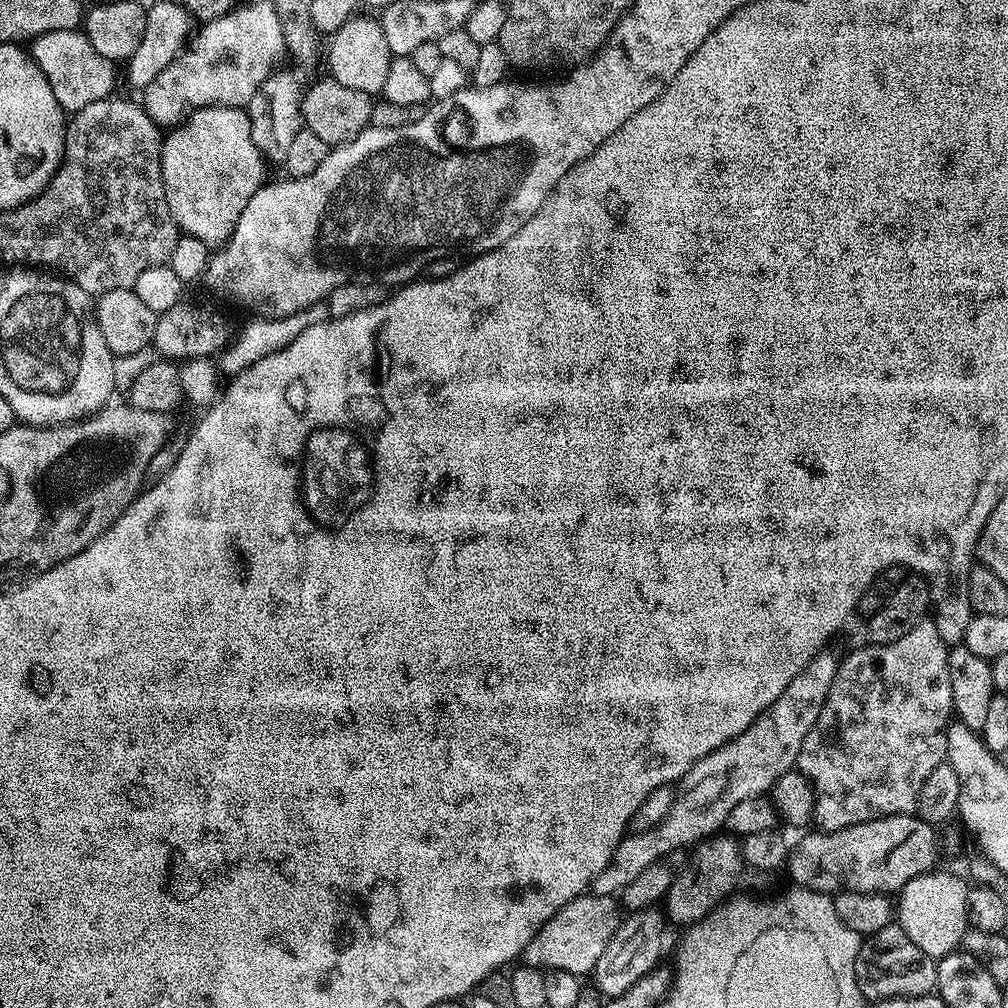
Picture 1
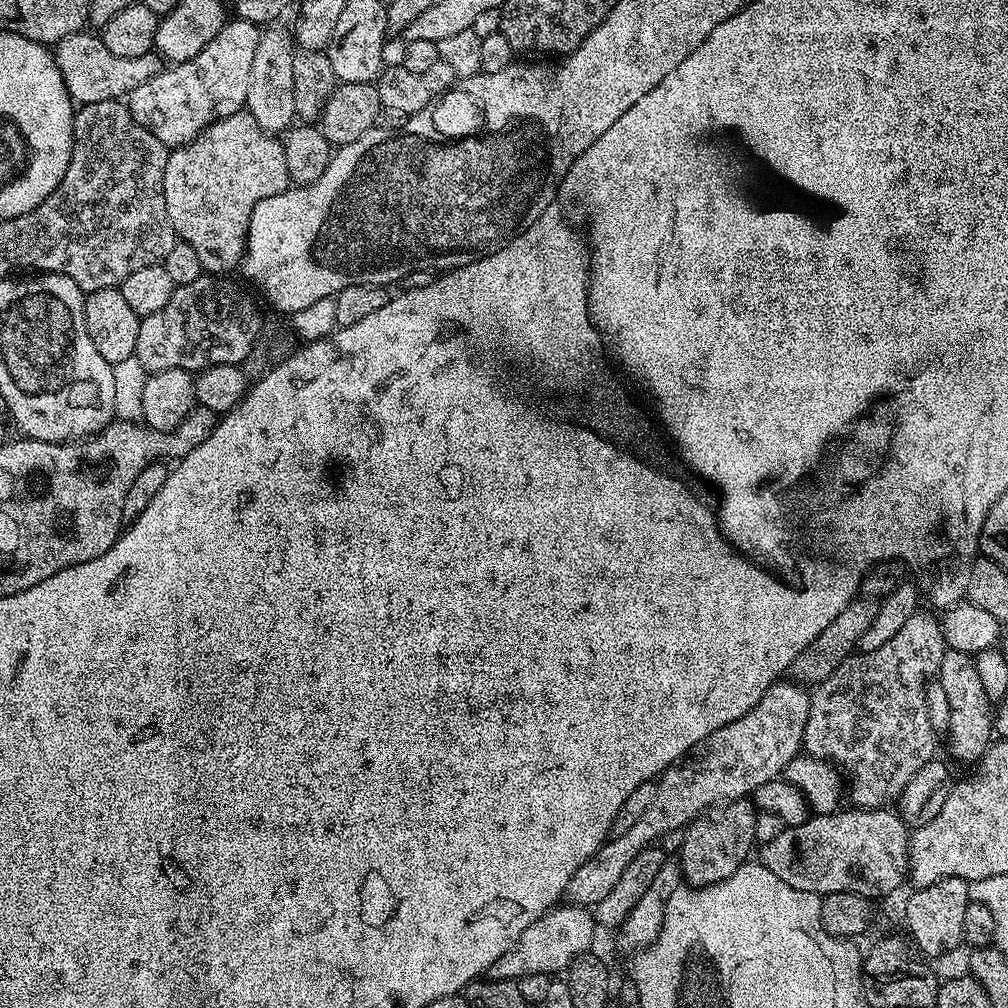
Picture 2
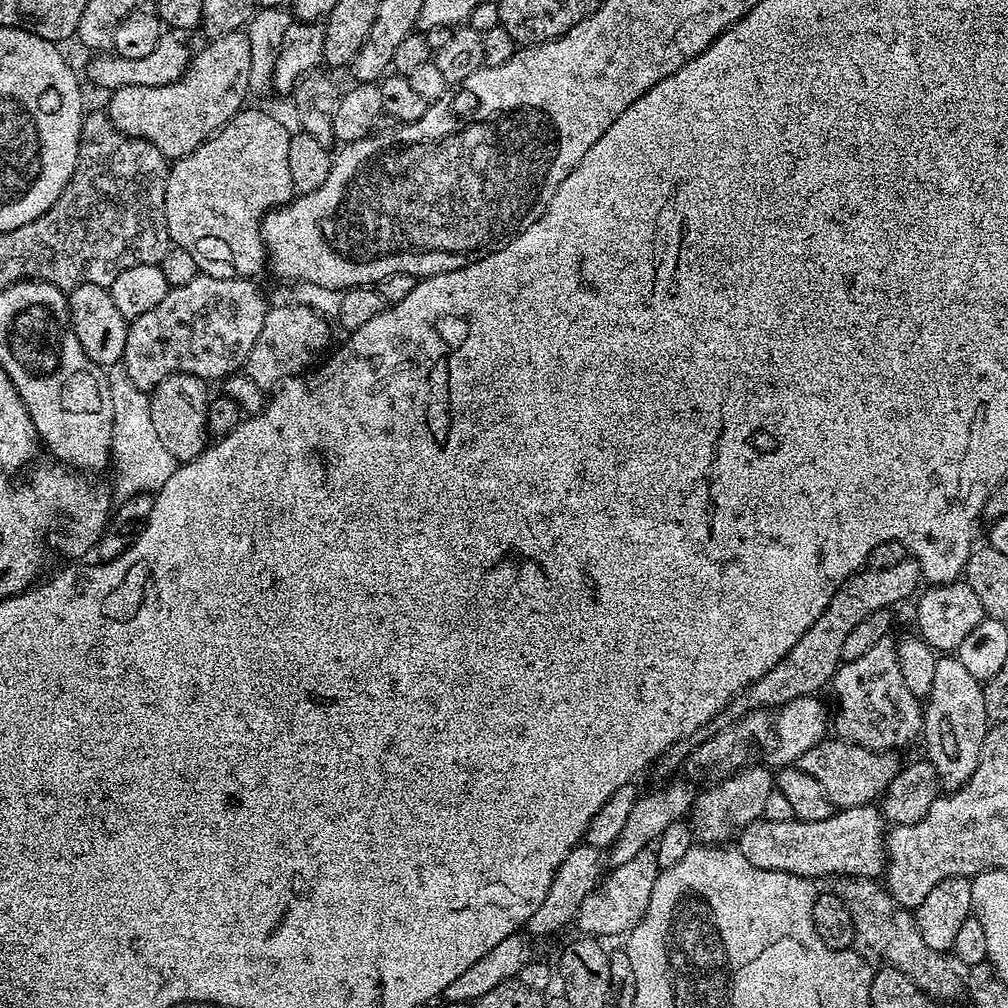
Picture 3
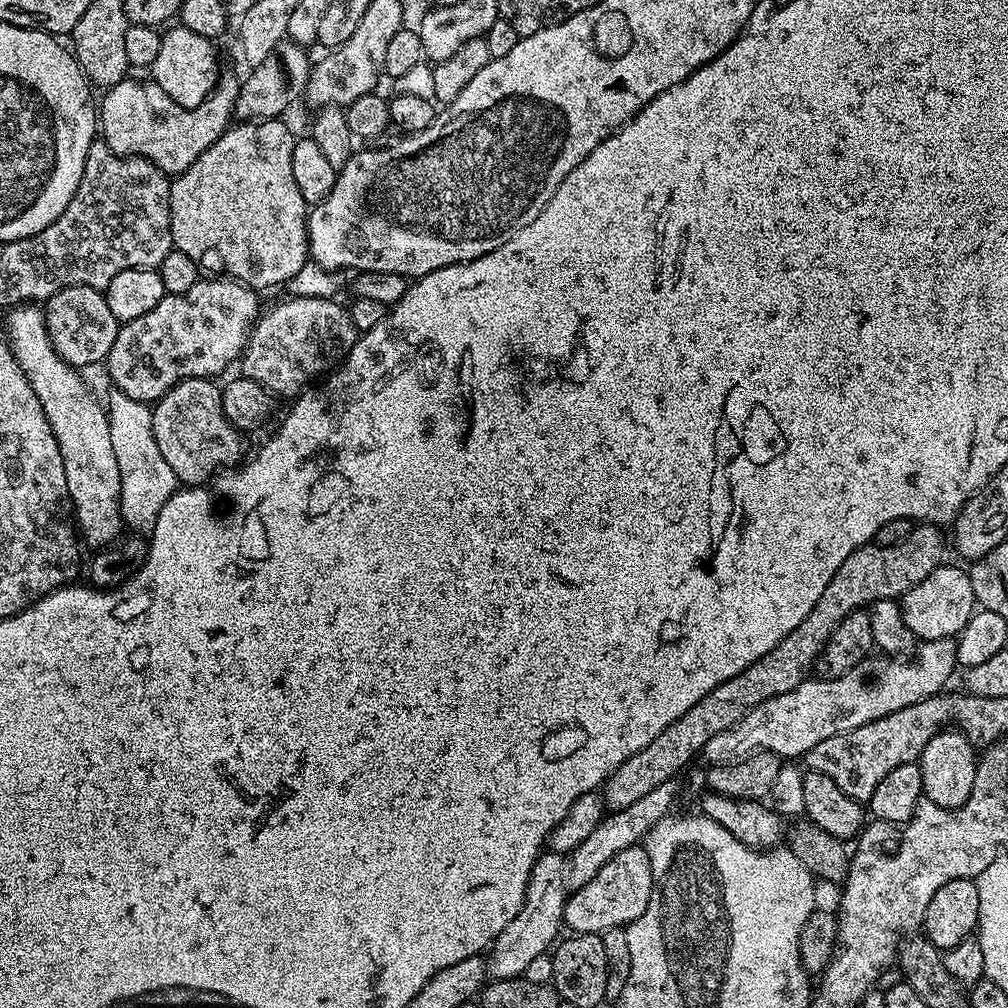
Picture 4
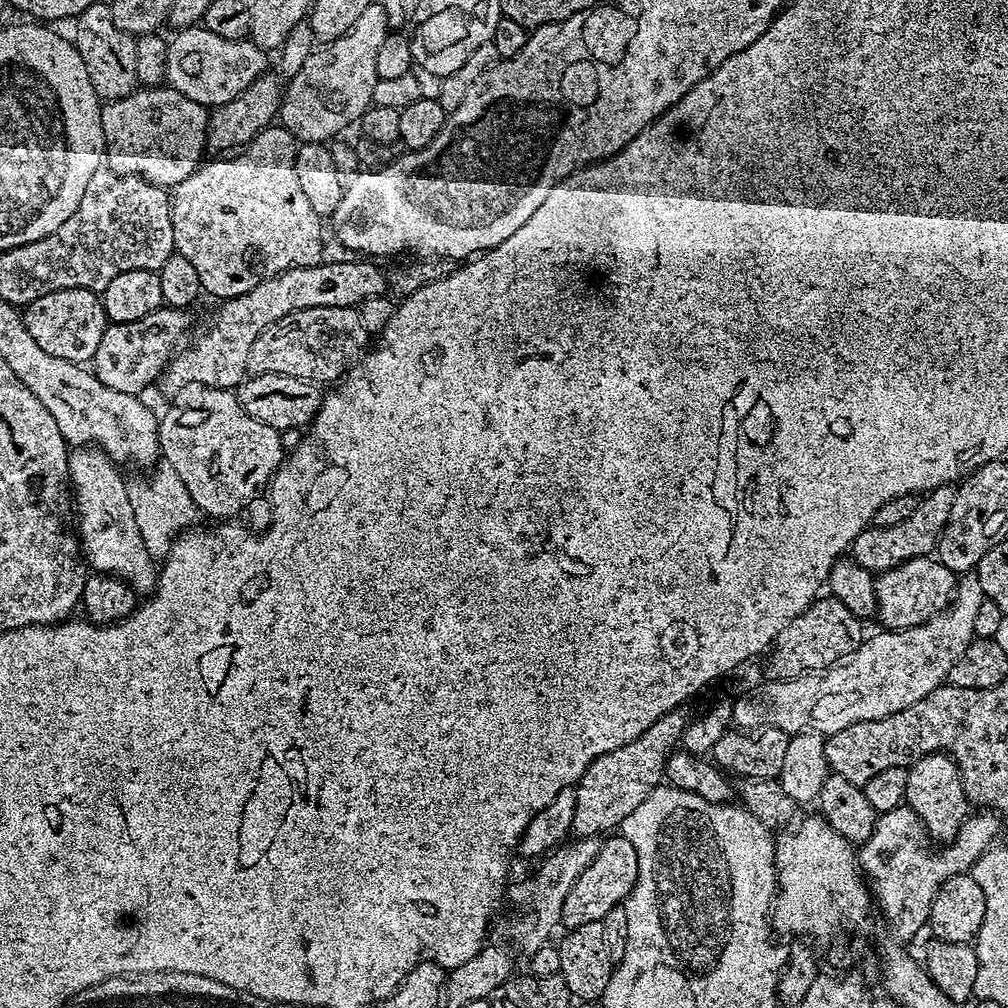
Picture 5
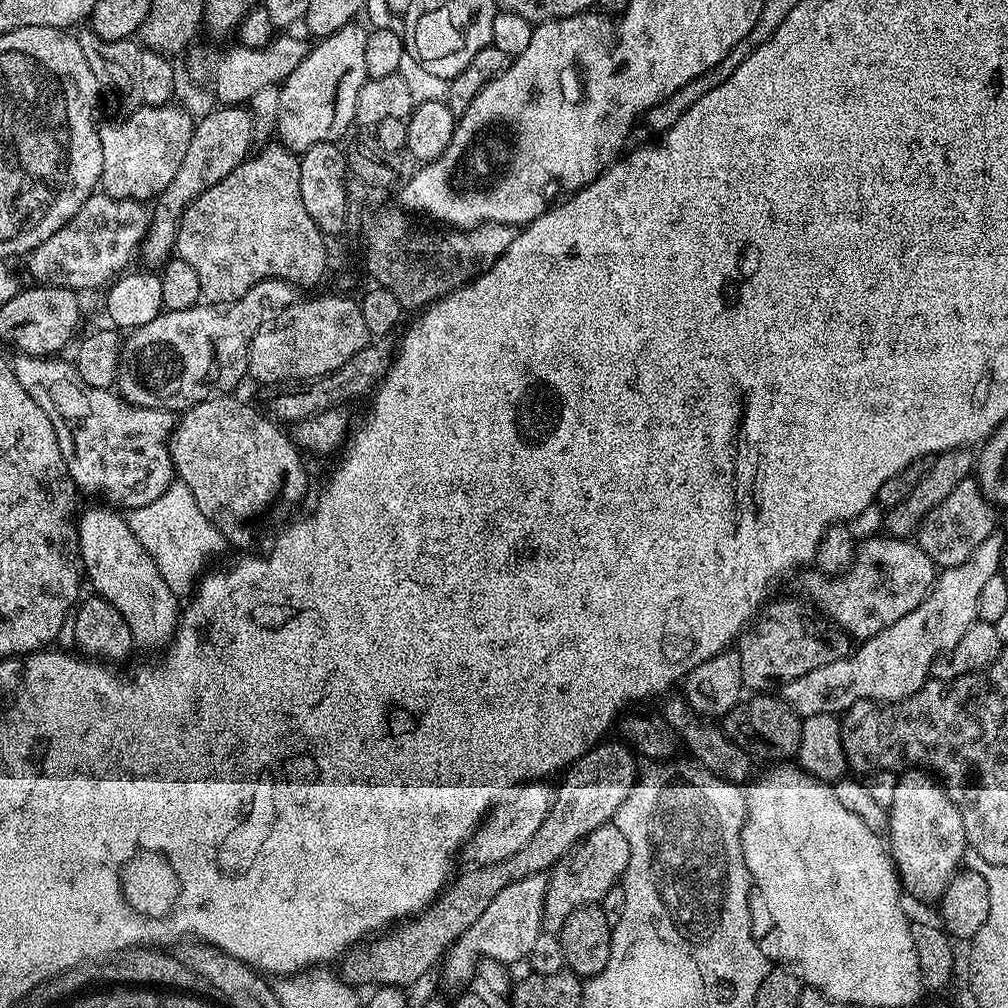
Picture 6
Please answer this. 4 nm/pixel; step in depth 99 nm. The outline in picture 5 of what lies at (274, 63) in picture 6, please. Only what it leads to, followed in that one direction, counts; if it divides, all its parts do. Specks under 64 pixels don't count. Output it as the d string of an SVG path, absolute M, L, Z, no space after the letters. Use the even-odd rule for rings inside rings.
M203 26L182 28L175 35L168 40L167 83L175 92L181 92L209 110L230 102L230 98L238 98L246 86L269 71L269 53L257 47L251 39L222 38Z

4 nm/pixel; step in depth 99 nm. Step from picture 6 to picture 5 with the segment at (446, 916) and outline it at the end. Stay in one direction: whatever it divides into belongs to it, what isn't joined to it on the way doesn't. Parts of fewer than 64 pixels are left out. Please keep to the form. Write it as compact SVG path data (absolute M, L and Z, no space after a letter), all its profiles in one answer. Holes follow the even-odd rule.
M677 710L658 718L658 722L654 722L648 732L634 738L634 742L626 742L626 746L618 746L618 750L610 750L610 754L602 754L602 758L594 758L594 762L590 762L583 778L575 785L572 832L577 837L600 838L619 829L620 823L629 814L634 814L635 808L641 802L646 802L654 789L661 787L666 762L677 751L684 728L690 721L682 713Z

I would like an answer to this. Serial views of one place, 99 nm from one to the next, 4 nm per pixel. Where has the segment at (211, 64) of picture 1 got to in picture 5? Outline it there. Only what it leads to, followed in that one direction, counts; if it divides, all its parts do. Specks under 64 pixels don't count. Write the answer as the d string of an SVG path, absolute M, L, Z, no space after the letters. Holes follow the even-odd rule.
M157 86L155 88L137 87L135 91L129 93L126 97L120 97L117 100L107 101L100 109L100 117L102 118L102 134L104 135L104 146L106 149L106 166L112 172L117 172L119 176L141 176L146 182L150 182L154 186L171 190L180 184L186 178L190 178L190 174L194 174L202 164L200 154L206 150L206 141L208 139L208 118L210 112L202 104L195 104L190 98L186 98L181 92L175 92L171 86Z

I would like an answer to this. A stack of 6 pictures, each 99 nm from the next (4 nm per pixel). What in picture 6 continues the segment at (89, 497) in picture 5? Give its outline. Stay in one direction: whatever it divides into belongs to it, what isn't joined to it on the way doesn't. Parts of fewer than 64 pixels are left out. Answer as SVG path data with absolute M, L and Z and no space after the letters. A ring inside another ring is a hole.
M112 506L104 508L88 508L79 513L78 531L80 534L80 560L84 564L84 574L87 583L92 583L91 591L101 596L106 602L110 602L126 618L126 626L130 626L133 641L137 645L145 644L148 648L163 649L175 636L180 623L181 605L176 605L177 593L162 578L154 558L146 554L142 542L134 538L134 530L130 530L127 515L123 511Z

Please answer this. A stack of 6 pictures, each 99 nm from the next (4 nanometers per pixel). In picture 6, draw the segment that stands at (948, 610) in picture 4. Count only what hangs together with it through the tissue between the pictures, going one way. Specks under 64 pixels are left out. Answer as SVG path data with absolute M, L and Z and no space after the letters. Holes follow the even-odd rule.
M877 534L859 541L855 560L838 578L815 575L805 578L804 588L813 596L811 599L818 605L819 611L839 631L855 639L857 636L857 641L863 642L894 626L898 618L906 618L910 610L917 608L928 597L938 569L911 539Z

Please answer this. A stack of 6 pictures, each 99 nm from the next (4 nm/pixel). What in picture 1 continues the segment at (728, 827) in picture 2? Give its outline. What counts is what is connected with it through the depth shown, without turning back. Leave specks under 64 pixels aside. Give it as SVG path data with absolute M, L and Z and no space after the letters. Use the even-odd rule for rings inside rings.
M717 834L701 840L691 849L690 855L688 865L675 873L666 897L667 919L683 926L696 924L719 908L737 891L735 888L740 884L740 875L746 872L744 855L740 853L740 840L732 834Z

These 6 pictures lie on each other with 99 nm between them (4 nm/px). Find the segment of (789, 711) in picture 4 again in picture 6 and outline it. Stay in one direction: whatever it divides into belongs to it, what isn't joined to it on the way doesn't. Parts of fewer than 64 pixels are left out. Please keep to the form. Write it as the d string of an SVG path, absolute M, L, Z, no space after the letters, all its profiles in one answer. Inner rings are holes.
M994 534L962 562L962 566L943 569L933 582L928 597L906 618L898 618L894 626L874 634L869 640L863 641L859 645L860 649L856 653L837 658L831 664L818 666L818 670L810 670L810 674L802 674L802 678L794 678L789 684L783 685L782 699L797 716L813 716L814 714L843 714L848 711L849 706L859 700L870 700L885 704L899 704L901 700L910 698L924 684L928 683L932 671L932 663L949 652L954 646L958 646L958 638L970 630L970 626L978 619L978 597L982 595L982 589L986 587L986 582L994 578L1000 571L1000 559L1002 550L1006 546L1006 540L1000 534Z

